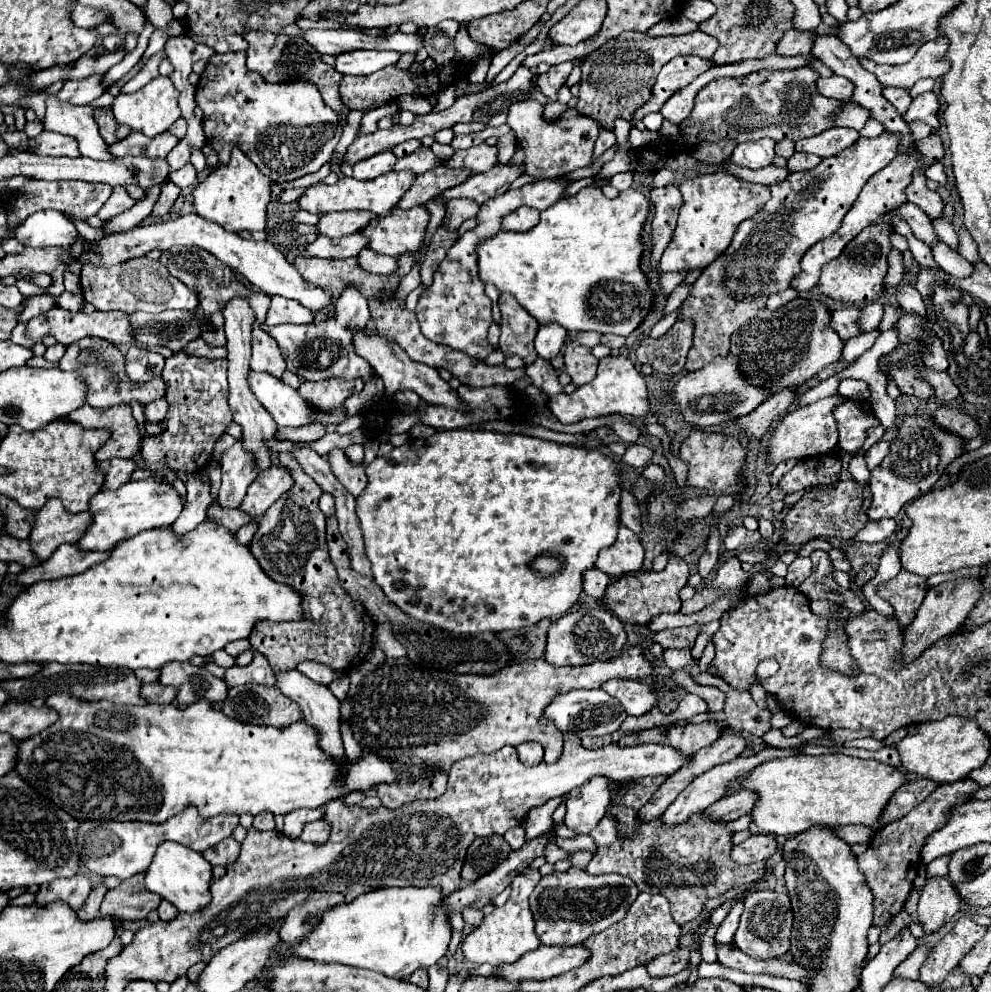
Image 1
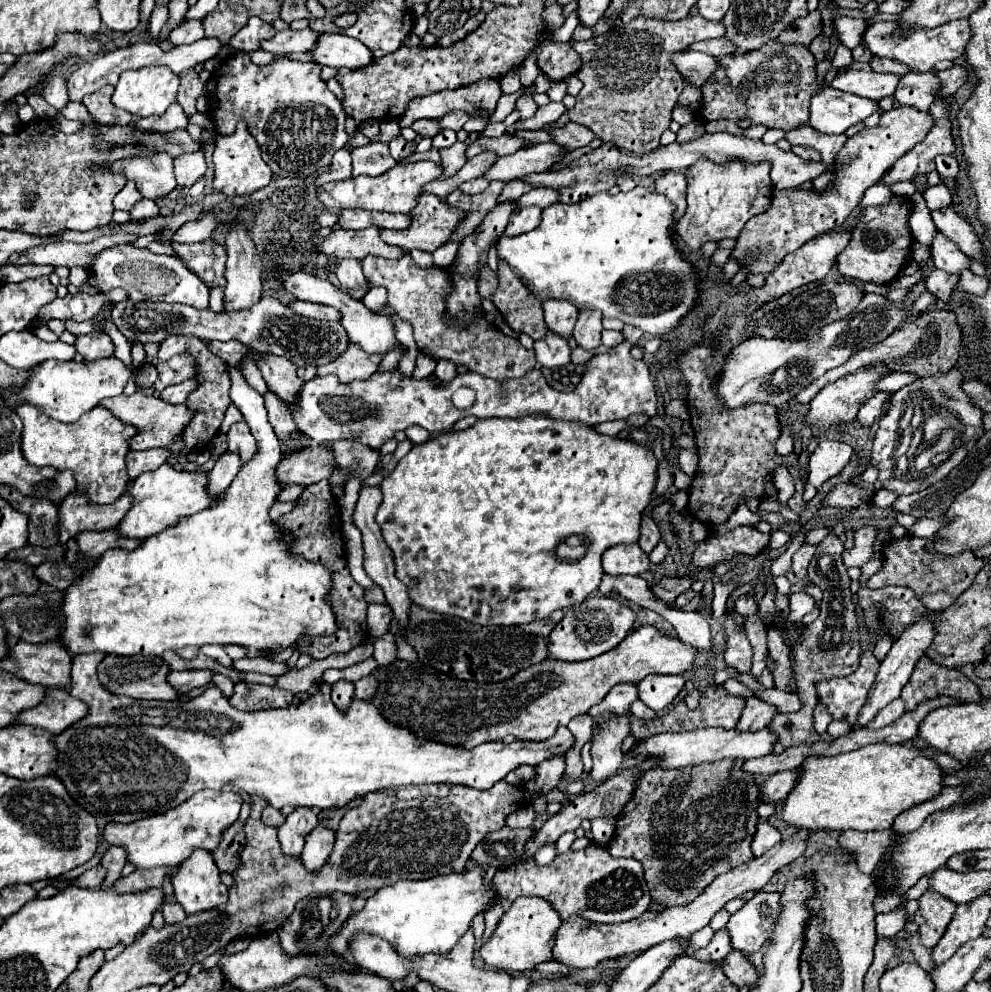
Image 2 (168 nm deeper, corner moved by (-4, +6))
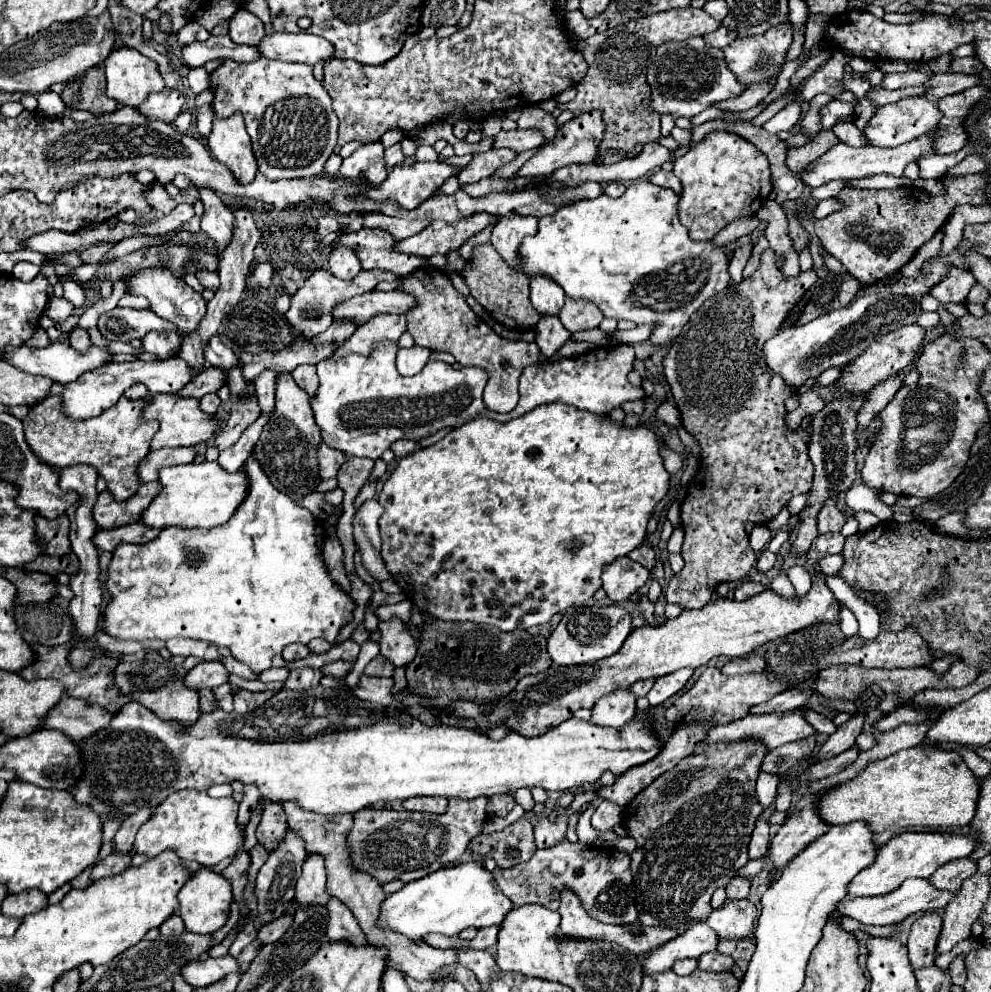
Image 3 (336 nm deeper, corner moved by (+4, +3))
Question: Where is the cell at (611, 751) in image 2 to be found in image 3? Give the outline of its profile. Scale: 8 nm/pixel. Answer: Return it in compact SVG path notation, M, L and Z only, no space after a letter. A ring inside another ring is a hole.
M617 690L609 696L601 696L593 706L591 722L599 726L621 728L635 716L635 696L629 690Z

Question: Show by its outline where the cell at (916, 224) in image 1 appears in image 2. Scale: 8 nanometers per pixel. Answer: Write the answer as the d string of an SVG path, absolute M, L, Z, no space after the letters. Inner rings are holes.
M941 231L933 235L931 259L935 267L947 273L961 273L961 269L967 269L971 263L969 257L961 253L961 249L957 249L957 245L953 245L953 241L949 241L949 237L945 237Z

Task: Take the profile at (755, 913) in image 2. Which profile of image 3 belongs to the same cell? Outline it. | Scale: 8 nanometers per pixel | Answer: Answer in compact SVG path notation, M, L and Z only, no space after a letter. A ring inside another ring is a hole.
M725 900L719 910L713 910L705 920L721 938L743 940L751 934L757 918L757 908L749 900Z

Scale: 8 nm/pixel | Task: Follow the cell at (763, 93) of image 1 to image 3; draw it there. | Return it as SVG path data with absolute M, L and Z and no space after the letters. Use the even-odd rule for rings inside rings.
M779 24L777 28L769 28L769 32L763 32L763 34L749 36L749 38L737 38L723 52L725 52L727 64L733 70L733 74L737 76L737 80L743 82L745 86L751 86L755 82L765 82L765 80L773 78L775 74L779 74L789 46L791 46L791 26Z

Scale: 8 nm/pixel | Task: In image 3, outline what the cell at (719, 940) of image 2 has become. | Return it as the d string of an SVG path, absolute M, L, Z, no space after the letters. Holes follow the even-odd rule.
M685 958L685 960L679 960L677 964L673 964L671 968L675 974L691 974L697 970L697 960L695 958Z

